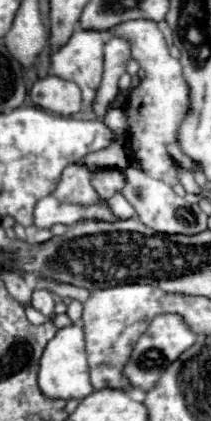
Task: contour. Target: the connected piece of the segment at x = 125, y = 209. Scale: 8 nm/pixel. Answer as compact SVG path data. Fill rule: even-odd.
M117 195L109 201L113 213L119 217L119 219L131 219L135 217L135 209L131 207L131 203L127 203L127 199L123 199L123 195Z

